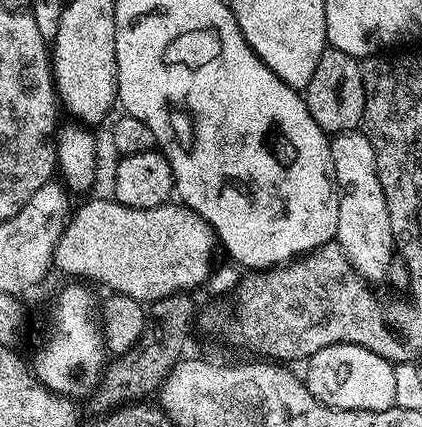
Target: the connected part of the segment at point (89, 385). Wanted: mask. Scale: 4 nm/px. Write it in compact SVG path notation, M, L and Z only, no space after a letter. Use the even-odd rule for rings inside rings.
M68 281L68 284L56 295L52 308L48 311L48 328L44 331L44 340L36 351L36 356L30 359L30 370L35 375L37 382L55 395L64 395L65 398L73 401L88 399L95 392L104 376L106 366L106 350L104 332L101 320L96 317L96 299L92 291L80 281Z

